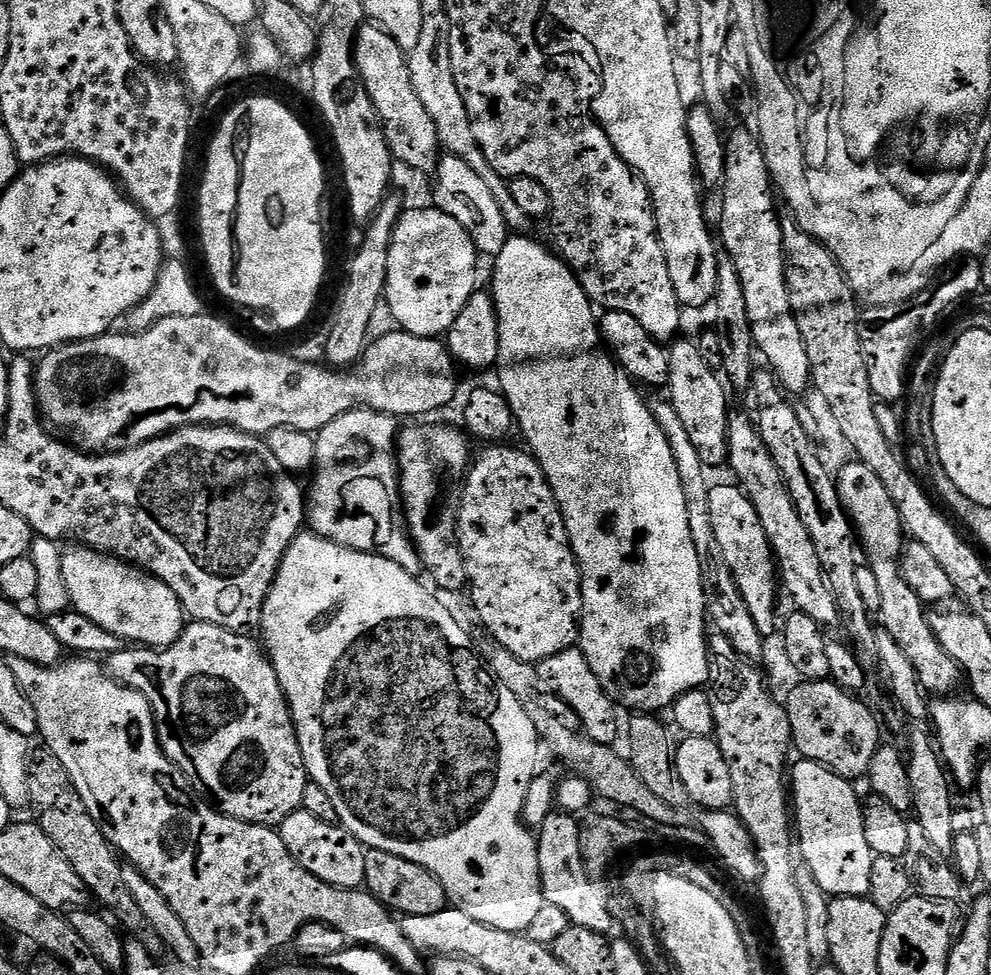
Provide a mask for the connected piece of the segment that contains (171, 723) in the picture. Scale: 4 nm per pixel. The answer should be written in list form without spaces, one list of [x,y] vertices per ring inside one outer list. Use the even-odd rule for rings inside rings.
[[[197,620],[189,623],[180,638],[174,641],[169,648],[128,646],[125,647],[124,651],[116,652],[113,656],[107,657],[106,668],[113,680],[119,680],[128,688],[138,690],[152,703],[152,710],[156,714],[157,721],[162,725],[162,732],[166,737],[168,757],[178,765],[181,772],[189,773],[195,777],[198,784],[198,779],[200,779],[201,785],[199,784],[199,787],[211,797],[215,807],[235,820],[245,820],[251,824],[278,826],[290,813],[297,811],[303,805],[304,793],[308,791],[310,781],[308,781],[308,772],[304,769],[306,754],[300,748],[300,739],[296,736],[296,724],[292,720],[292,710],[288,707],[288,699],[284,697],[284,691],[278,682],[278,674],[268,658],[267,651],[257,641],[256,645],[250,637],[251,635],[242,632],[231,632],[228,628]]]

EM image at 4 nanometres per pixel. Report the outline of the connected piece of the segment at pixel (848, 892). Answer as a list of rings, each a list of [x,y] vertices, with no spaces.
[[[803,758],[797,759],[797,764],[790,768],[790,800],[794,805],[794,832],[798,837],[798,852],[804,855],[802,858],[803,863],[808,865],[813,872],[813,876],[818,882],[818,886],[827,893],[829,897],[835,898],[838,896],[868,896],[870,890],[870,870],[872,869],[872,862],[874,859],[874,853],[870,850],[870,842],[866,842],[866,830],[864,829],[864,810],[862,807],[862,800],[856,797],[856,792],[853,781],[844,779],[843,776],[837,774],[837,772],[830,771],[826,766],[822,766],[818,762],[813,760],[806,760]]]

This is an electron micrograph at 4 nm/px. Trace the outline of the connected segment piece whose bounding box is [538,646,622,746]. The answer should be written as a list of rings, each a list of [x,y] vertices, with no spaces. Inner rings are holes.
[[[579,646],[567,648],[550,658],[541,660],[538,667],[545,685],[571,708],[573,716],[582,725],[584,735],[599,744],[615,745],[615,740],[622,736],[620,716],[616,713],[618,704],[609,696],[602,682],[598,682],[594,670],[590,670],[590,662],[586,658],[584,649]]]

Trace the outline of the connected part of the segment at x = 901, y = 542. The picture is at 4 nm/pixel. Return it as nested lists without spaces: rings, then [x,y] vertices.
[[[851,462],[839,473],[835,473],[836,489],[840,495],[840,504],[854,525],[854,531],[862,545],[862,552],[868,555],[867,567],[874,570],[874,578],[878,578],[880,606],[884,616],[883,631],[888,632],[902,646],[902,651],[910,662],[914,662],[914,670],[920,679],[920,686],[928,694],[952,694],[962,684],[962,673],[950,654],[938,642],[932,633],[929,613],[926,606],[910,590],[904,581],[901,556],[906,547],[906,529],[900,523],[900,509],[890,498],[886,486],[882,486],[882,478],[870,470],[870,466],[859,462]]]

